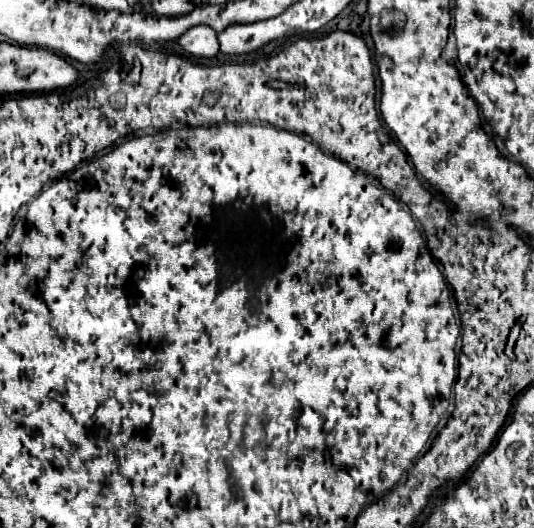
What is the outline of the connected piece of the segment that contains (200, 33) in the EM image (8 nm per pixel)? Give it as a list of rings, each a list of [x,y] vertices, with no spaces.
[[[194,26],[190,30],[186,30],[180,38],[178,38],[178,44],[194,54],[194,56],[204,56],[204,58],[212,58],[218,54],[218,38],[216,38],[216,32],[212,28],[206,28],[206,26]]]

